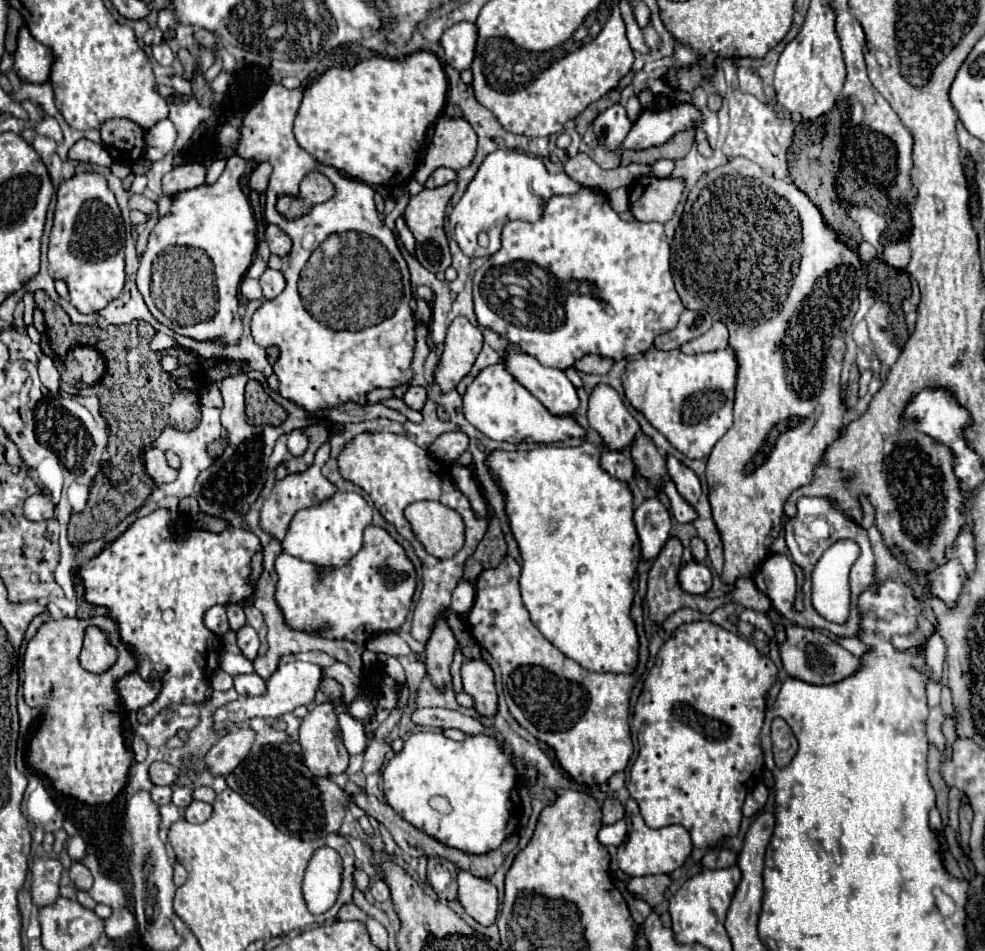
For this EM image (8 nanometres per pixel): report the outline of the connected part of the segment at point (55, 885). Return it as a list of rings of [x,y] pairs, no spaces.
[[[35,857],[31,867],[31,897],[37,909],[53,905],[59,897],[59,879],[63,865],[55,857]]]

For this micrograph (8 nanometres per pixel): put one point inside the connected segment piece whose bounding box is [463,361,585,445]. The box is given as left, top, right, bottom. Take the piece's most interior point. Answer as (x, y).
(496, 403)

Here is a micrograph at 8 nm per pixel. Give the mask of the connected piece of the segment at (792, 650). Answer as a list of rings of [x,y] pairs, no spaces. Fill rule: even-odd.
[[[787,627],[787,641],[779,647],[783,669],[789,677],[811,683],[811,685],[833,685],[847,677],[851,677],[859,667],[861,659],[843,649],[837,641],[827,637],[823,631],[803,629],[803,627]]]

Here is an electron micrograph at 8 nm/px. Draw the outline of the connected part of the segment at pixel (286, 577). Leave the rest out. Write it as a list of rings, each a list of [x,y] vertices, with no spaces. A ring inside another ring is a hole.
[[[369,525],[365,529],[361,551],[341,569],[321,573],[319,567],[313,567],[311,563],[281,553],[275,561],[275,573],[277,573],[275,601],[283,613],[285,623],[291,629],[305,631],[309,635],[319,635],[325,639],[345,639],[357,645],[365,645],[369,639],[373,639],[373,635],[397,631],[405,623],[417,587],[417,573],[405,549],[385,529],[377,525]]]

